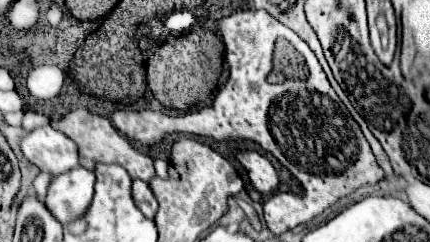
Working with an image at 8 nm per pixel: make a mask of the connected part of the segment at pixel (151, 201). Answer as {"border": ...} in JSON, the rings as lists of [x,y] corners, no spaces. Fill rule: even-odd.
{"border":[[[133,181],[133,197],[135,197],[135,205],[139,205],[141,213],[147,217],[147,219],[153,219],[155,213],[157,213],[157,199],[155,195],[151,193],[149,185],[145,181]]]}

